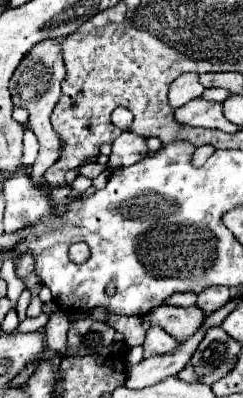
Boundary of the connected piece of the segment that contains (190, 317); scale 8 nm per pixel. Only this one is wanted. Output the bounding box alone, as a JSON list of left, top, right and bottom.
[144,304,204,342]

